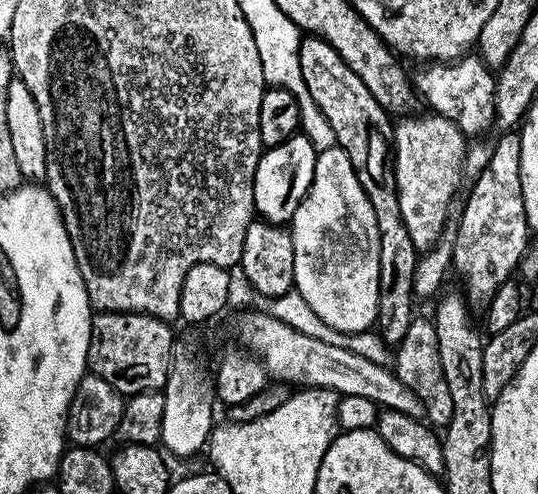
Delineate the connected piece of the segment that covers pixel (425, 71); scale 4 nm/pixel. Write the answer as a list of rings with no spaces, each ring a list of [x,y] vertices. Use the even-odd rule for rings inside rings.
[[[463,56],[453,62],[435,62],[421,67],[422,71],[412,78],[412,85],[419,95],[426,97],[431,111],[443,114],[448,120],[457,122],[464,132],[469,131],[474,136],[482,130],[482,122],[488,128],[494,126],[494,84],[495,75],[491,67],[482,61],[481,57]],[[466,118],[474,118],[469,122]],[[482,118],[482,122],[480,119]]]

